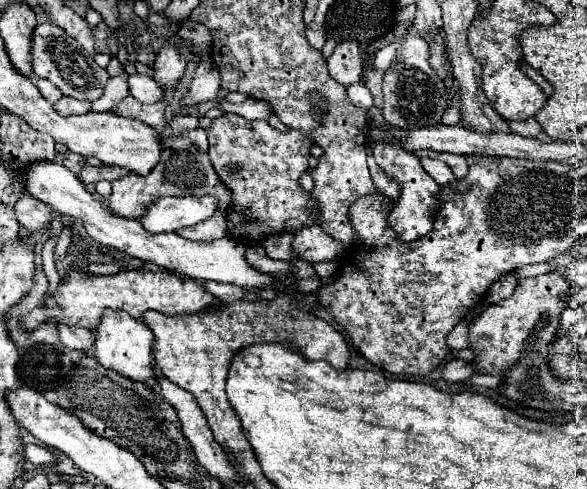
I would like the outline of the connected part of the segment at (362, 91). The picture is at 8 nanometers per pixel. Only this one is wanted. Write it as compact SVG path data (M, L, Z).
M357 82L357 84L353 84L351 88L347 88L347 96L349 96L349 100L351 100L355 106L359 106L359 108L363 108L363 110L369 110L369 108L373 106L373 96L371 96L371 92L365 88L363 82Z

